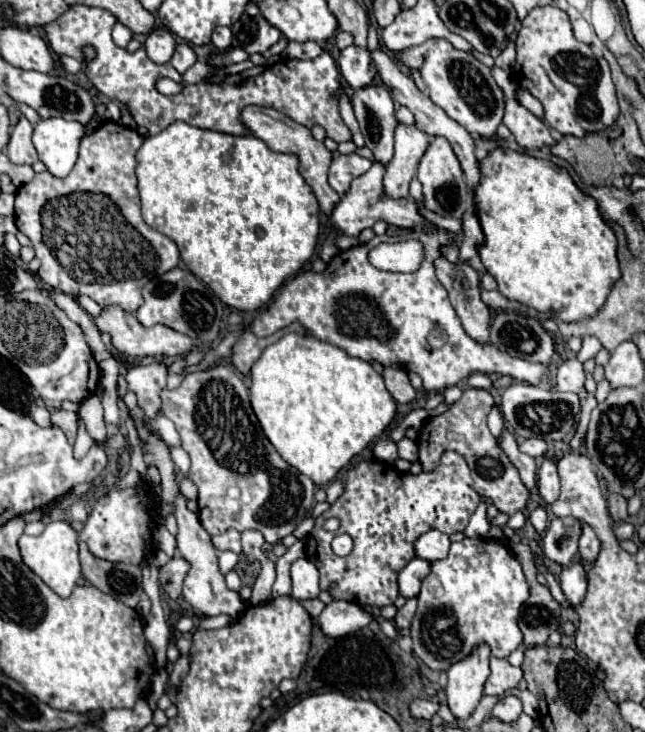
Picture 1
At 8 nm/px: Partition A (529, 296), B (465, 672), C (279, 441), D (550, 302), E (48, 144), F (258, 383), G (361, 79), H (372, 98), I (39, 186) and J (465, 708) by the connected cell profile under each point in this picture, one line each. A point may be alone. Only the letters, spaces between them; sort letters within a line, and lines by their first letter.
A D
B J
C F
E
G
H
I

